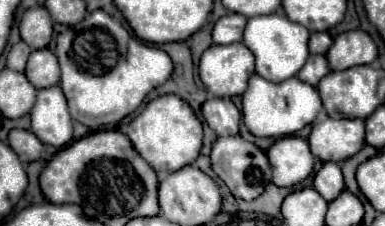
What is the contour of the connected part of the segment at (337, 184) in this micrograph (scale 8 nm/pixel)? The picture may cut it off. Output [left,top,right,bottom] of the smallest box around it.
[313,163,345,201]

